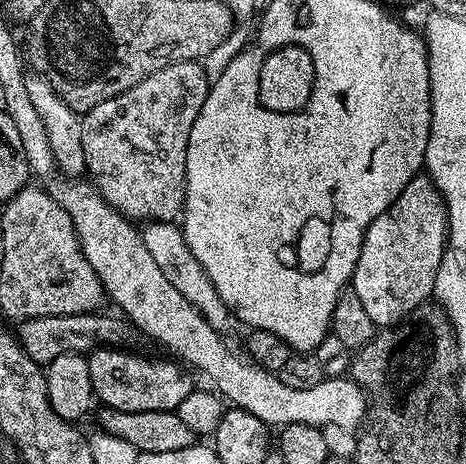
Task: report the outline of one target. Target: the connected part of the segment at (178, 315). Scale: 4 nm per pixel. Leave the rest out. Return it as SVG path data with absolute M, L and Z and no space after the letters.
M62 181L58 192L54 191L52 196L55 202L68 213L80 249L88 265L102 282L103 292L108 296L109 302L111 299L119 307L117 310L130 320L145 338L147 335L148 338L163 343L175 355L171 355L175 360L183 364L191 363L200 374L206 375L207 381L211 383L207 384L217 394L223 396L227 404L233 405L239 411L252 413L252 417L260 417L260 421L278 429L285 427L287 423L299 423L319 429L338 425L354 431L365 420L368 414L368 400L365 390L359 387L353 378L323 378L322 383L313 389L288 389L288 385L284 385L284 381L280 381L275 372L266 371L265 368L242 355L242 359L238 355L233 355L226 348L227 340L218 336L212 329L212 325L208 325L208 321L204 321L200 313L196 313L196 309L192 309L188 301L184 301L184 297L180 297L179 291L164 278L164 273L160 273L160 268L156 266L152 253L148 253L148 247L144 245L139 228L131 220L123 218L118 211L108 206L89 182Z

